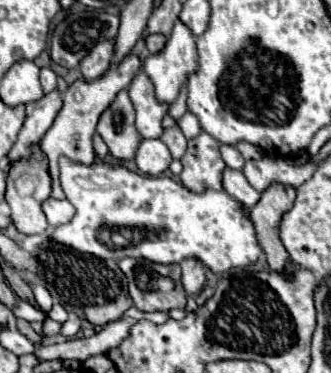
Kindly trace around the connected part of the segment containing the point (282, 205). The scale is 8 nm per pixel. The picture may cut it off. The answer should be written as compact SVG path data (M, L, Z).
M274 183L270 185L270 189L266 189L266 193L262 193L258 205L248 209L256 229L258 243L266 253L266 259L272 271L282 271L284 263L288 261L288 253L278 239L278 221L282 213L292 207L294 197L296 197L294 187Z

